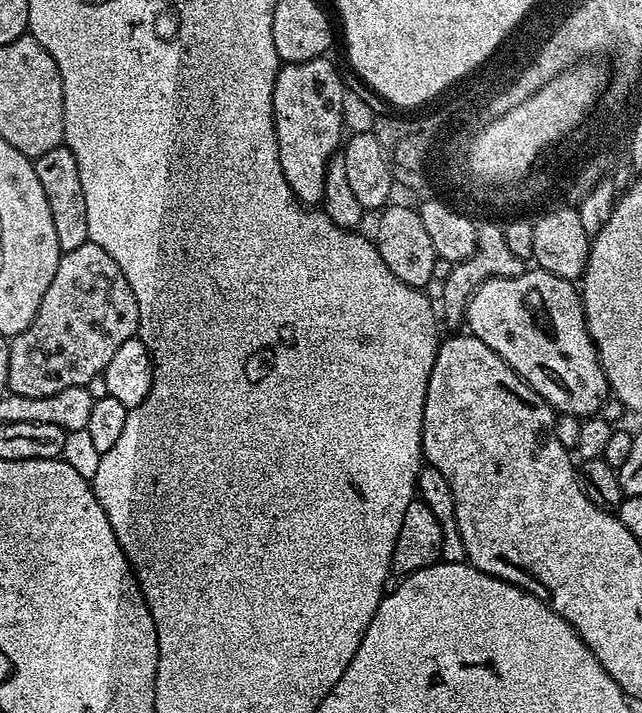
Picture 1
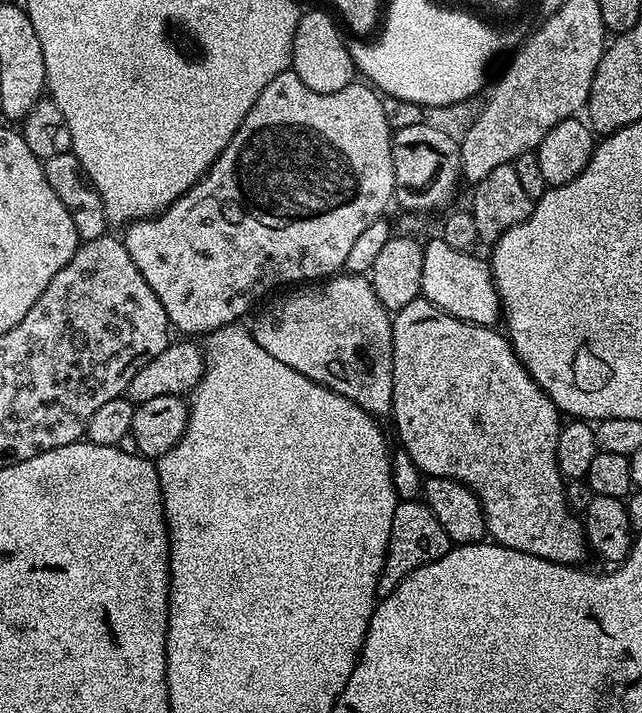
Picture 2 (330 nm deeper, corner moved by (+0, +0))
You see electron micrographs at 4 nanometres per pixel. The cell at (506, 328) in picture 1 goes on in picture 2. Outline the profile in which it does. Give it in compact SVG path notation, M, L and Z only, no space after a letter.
M433 238L424 244L424 261L422 262L423 299L436 308L459 320L471 324L492 326L501 319L502 309L496 293L496 283L492 280L492 269L487 259L479 260L479 255L470 252L450 250L446 242Z

